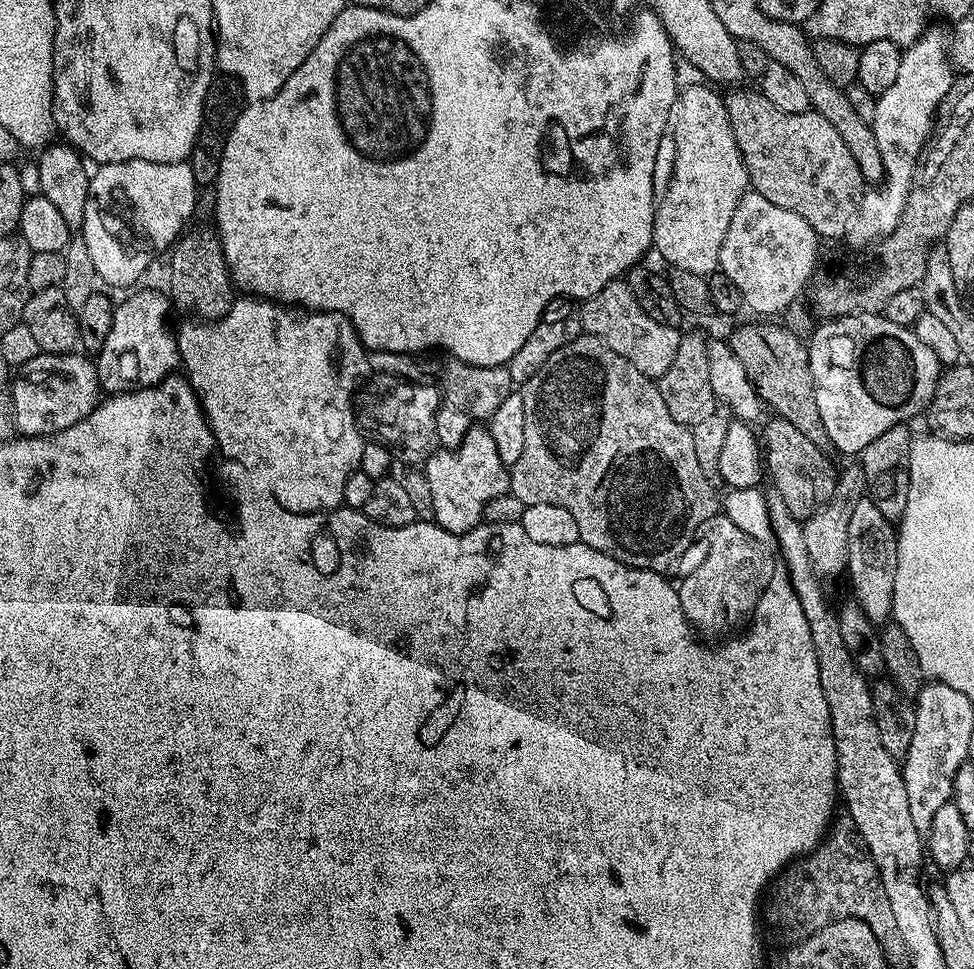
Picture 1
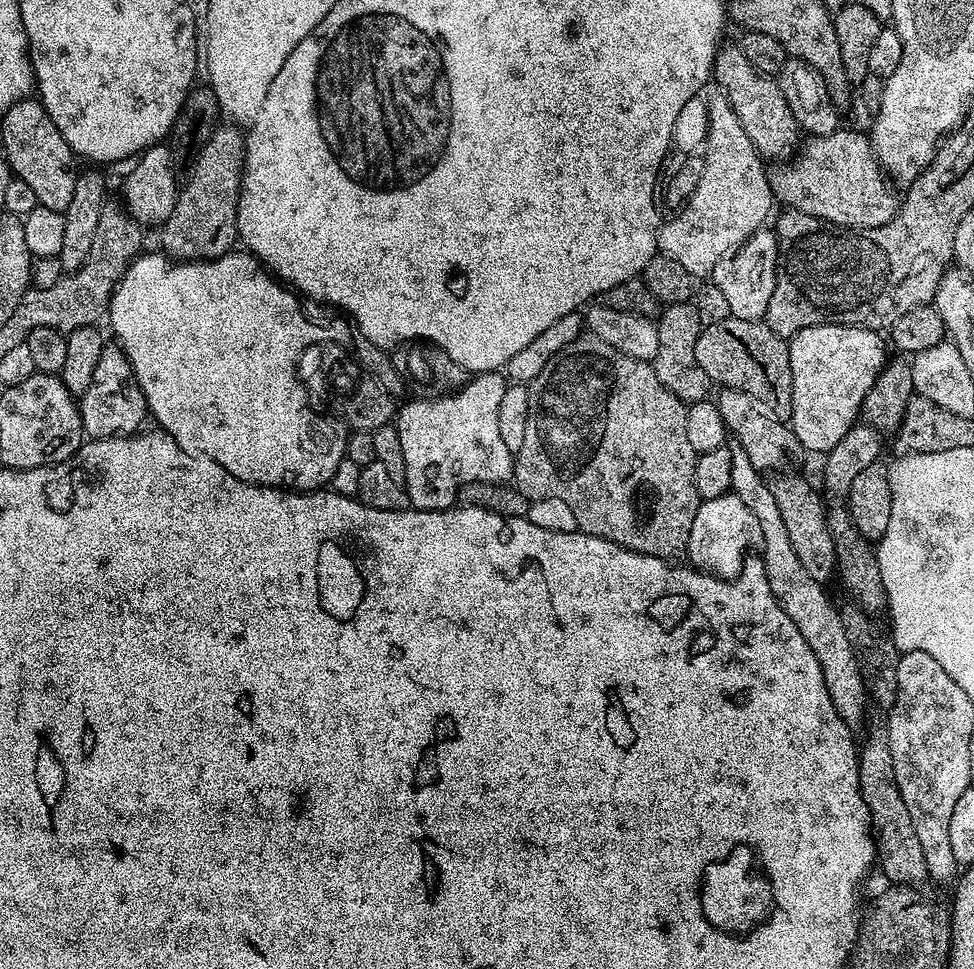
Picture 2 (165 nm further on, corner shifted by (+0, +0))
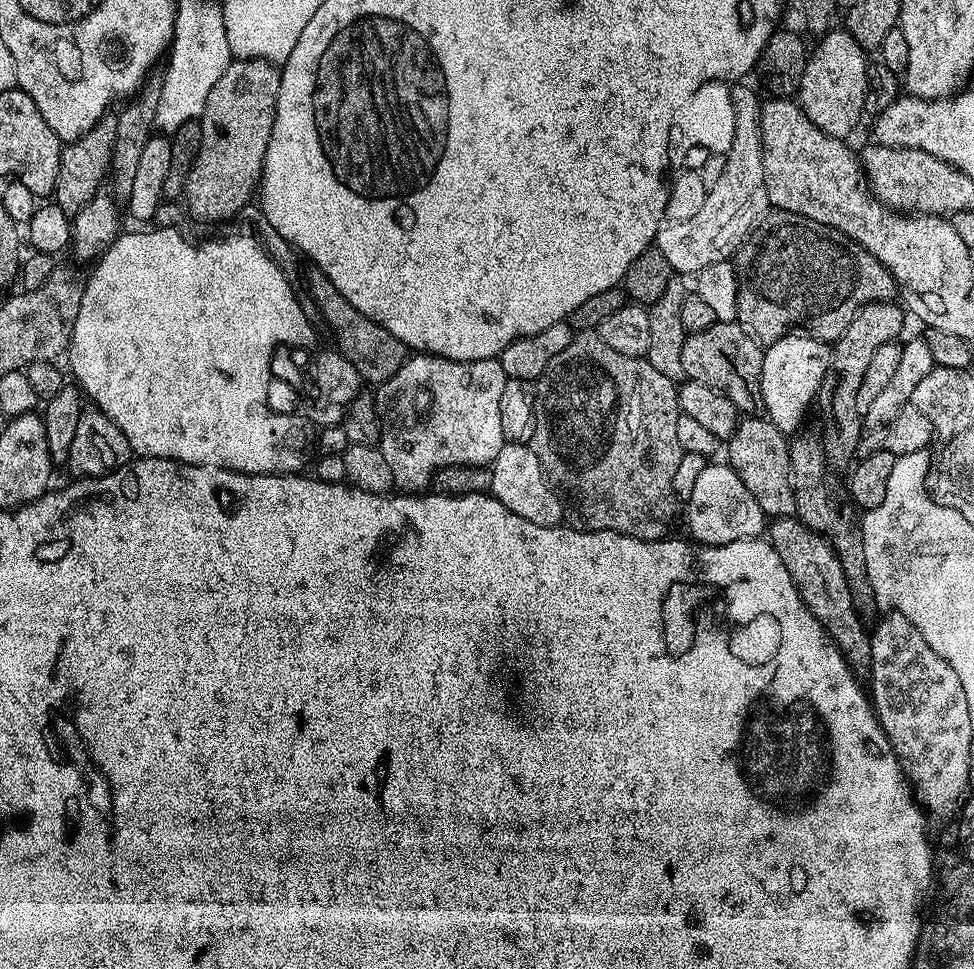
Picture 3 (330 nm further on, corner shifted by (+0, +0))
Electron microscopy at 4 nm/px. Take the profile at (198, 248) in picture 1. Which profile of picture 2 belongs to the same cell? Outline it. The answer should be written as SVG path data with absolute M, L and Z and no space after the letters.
M217 126L212 137L196 153L196 169L189 174L185 184L183 181L176 193L174 210L159 229L159 247L171 259L177 262L217 260L219 256L227 256L233 251L238 240L236 203L240 197L240 178L244 170L244 137L245 133L239 127Z

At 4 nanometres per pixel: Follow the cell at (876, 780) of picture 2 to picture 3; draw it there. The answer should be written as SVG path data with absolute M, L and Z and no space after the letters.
M782 516L767 525L766 539L778 558L782 558L782 566L790 570L804 605L811 610L814 618L818 618L853 672L867 673L872 667L872 638L866 630L864 633L864 624L859 620L861 617L856 605L852 603L846 574L842 574L842 562L838 562L838 554L834 554L828 538L810 530L795 516Z

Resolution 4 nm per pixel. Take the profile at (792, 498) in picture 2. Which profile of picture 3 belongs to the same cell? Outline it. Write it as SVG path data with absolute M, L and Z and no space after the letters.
M767 418L741 419L726 441L728 467L735 470L738 478L742 478L746 490L754 494L754 502L758 502L758 506L768 518L796 514L796 498L792 489L792 479L788 476L790 474L789 443L789 437L778 431Z

